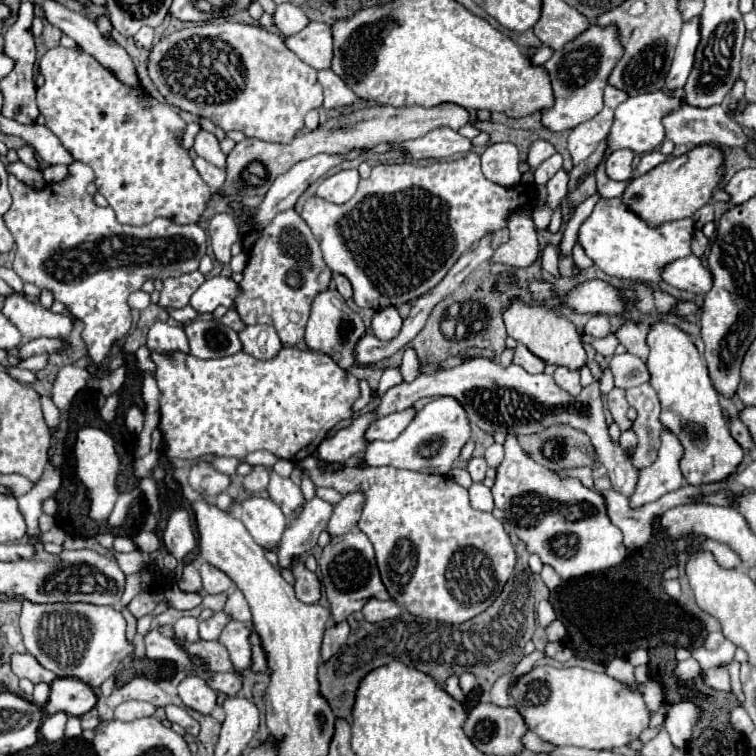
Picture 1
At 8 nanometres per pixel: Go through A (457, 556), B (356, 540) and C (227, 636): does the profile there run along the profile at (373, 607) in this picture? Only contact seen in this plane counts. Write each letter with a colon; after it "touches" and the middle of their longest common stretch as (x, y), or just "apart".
A: touches (397, 603)
B: touches (375, 598)
C: apart

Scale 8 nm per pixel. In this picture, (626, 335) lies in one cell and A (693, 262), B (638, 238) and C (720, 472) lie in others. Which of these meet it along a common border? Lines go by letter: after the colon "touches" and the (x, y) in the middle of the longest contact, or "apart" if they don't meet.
A: apart
B: apart
C: touches (647, 344)

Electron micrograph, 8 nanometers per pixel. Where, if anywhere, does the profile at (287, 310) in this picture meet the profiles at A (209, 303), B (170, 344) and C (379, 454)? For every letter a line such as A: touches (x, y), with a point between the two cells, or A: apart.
A: touches (238, 296)
B: apart
C: apart

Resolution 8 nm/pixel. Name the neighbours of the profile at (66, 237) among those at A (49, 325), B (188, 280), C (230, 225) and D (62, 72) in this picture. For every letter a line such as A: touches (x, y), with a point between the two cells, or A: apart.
A: touches (72, 315)
B: touches (180, 274)
C: touches (207, 239)
D: touches (148, 222)

